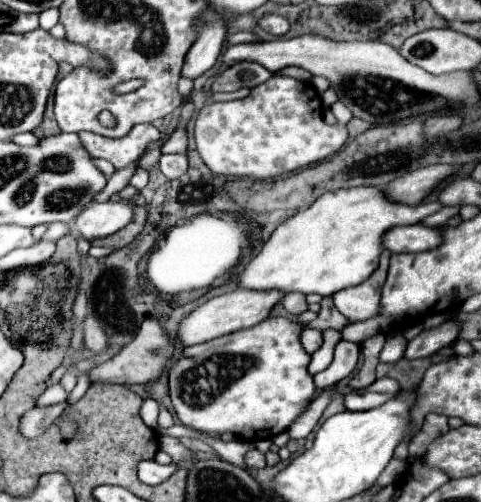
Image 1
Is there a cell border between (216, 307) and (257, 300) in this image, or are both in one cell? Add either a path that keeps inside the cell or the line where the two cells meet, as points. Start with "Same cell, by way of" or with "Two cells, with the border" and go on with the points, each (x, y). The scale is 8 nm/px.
Same cell, by way of (236, 308)

